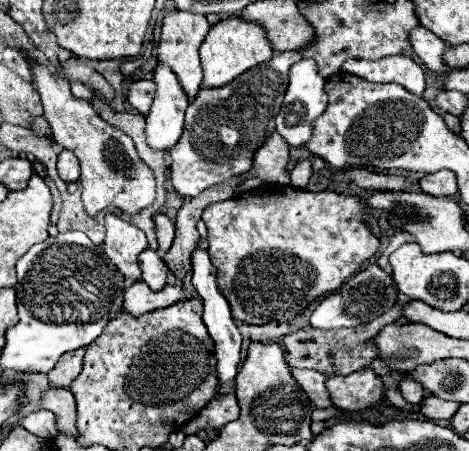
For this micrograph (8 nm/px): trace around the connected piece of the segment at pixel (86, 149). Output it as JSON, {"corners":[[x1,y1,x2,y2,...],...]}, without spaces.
{"corners":[[31,62,31,70,45,110,43,116,53,132,53,140,61,148,71,150,81,162,79,188,87,214,97,216,107,208,115,208,115,212,133,216,151,206,155,200,153,172,149,166,141,164,141,158,133,148,133,140,129,140,129,136,125,136,121,130,107,124,89,102,77,100,71,94,67,80,61,80,57,74,35,62]]}

